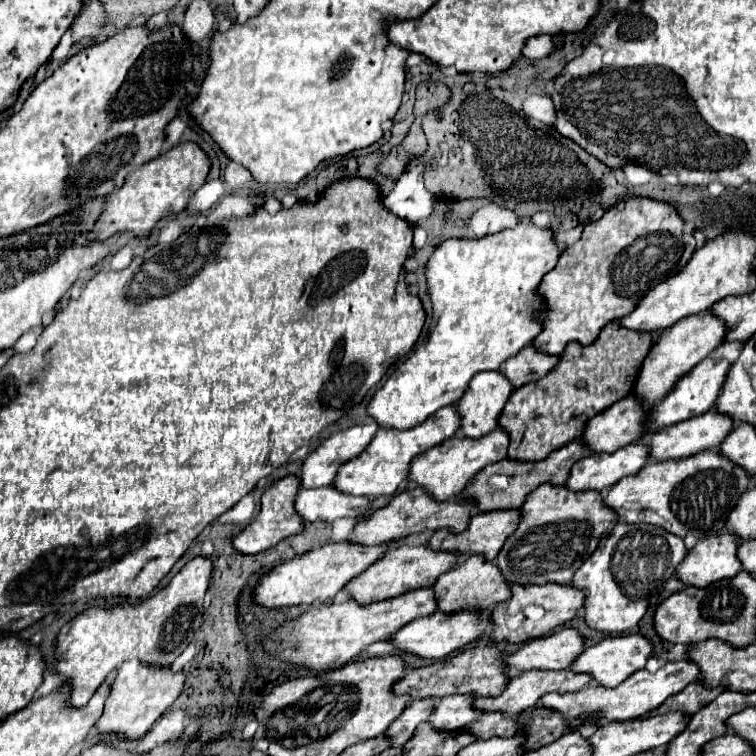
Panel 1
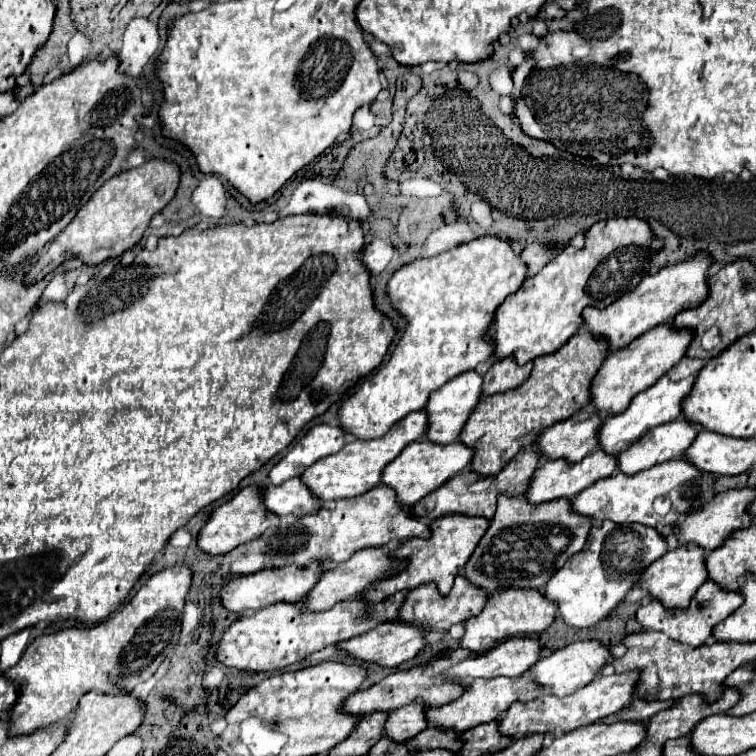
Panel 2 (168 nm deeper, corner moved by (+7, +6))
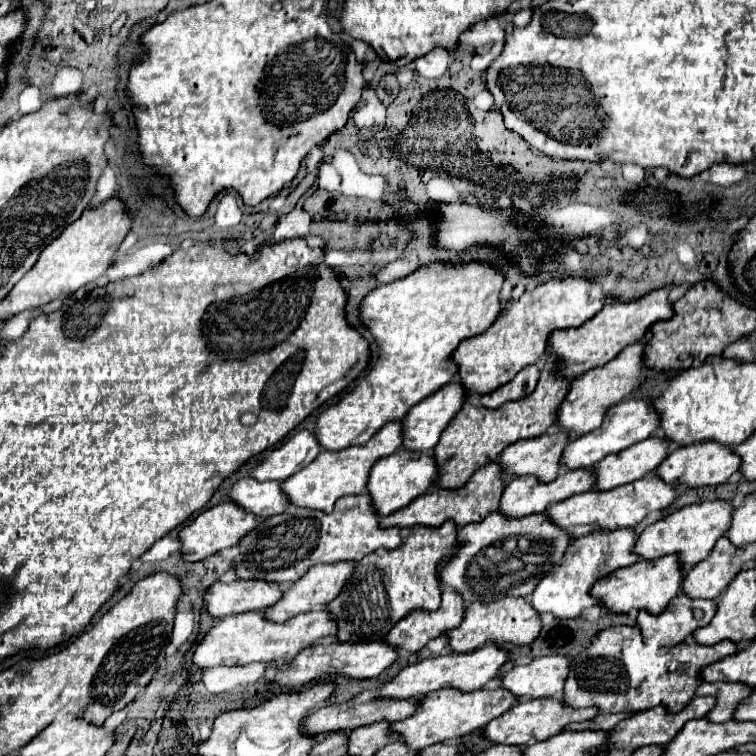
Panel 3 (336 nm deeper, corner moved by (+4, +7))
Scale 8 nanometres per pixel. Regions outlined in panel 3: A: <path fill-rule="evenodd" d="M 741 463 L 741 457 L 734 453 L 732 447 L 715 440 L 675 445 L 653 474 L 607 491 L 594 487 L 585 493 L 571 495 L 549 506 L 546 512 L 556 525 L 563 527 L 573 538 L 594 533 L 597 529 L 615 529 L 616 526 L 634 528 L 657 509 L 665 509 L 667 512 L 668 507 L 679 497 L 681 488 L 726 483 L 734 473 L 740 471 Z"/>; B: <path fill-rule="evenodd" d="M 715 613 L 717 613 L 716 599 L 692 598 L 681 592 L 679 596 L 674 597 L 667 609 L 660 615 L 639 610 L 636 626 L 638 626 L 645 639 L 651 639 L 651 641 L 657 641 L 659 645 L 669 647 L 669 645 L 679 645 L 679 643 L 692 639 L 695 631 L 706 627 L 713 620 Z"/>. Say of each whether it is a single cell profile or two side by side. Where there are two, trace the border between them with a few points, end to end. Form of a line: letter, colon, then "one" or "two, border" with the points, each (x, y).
A: two, border (656, 472), (666, 482), (681, 487)
B: one

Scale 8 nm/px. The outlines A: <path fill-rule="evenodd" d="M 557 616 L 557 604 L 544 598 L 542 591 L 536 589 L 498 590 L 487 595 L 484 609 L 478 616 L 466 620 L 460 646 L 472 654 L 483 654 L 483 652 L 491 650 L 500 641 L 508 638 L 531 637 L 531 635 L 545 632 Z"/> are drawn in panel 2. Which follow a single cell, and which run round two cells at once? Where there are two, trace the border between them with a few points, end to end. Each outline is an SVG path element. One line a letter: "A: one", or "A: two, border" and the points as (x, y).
A: one

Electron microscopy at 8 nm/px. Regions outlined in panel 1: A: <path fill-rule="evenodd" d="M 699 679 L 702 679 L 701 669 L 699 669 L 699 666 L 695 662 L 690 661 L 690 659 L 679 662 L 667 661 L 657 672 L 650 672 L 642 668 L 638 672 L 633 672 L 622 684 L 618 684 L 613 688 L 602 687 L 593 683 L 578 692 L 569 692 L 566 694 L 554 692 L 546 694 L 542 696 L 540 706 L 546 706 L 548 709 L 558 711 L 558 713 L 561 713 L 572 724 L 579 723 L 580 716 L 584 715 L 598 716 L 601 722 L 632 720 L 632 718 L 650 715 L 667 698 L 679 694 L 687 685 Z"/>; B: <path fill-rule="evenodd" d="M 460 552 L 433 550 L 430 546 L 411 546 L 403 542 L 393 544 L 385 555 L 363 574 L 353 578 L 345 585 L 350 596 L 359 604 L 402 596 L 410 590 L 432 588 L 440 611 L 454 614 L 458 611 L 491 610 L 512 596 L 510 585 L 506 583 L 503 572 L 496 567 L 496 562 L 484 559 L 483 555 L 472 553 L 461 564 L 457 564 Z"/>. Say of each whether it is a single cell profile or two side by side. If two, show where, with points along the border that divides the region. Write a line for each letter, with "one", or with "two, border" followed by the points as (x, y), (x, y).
A: one
B: two, border (457, 564), (443, 573), (434, 582), (432, 587)

